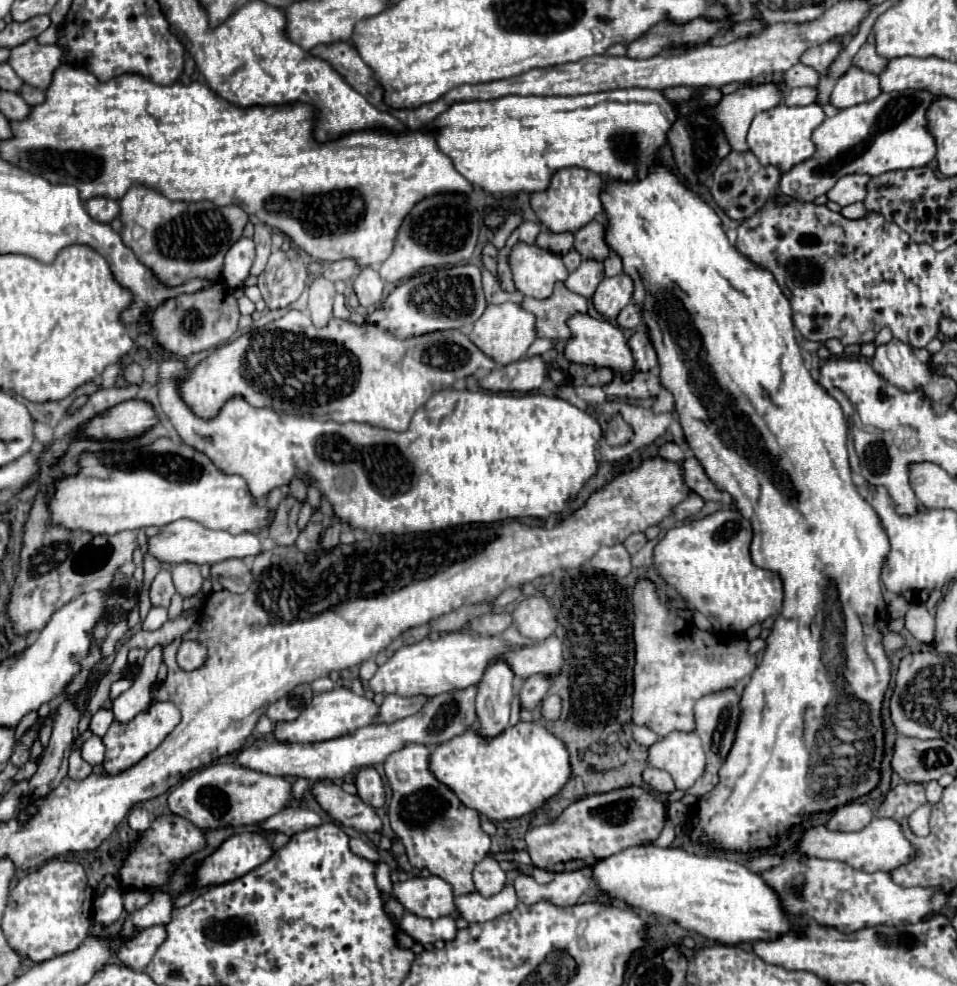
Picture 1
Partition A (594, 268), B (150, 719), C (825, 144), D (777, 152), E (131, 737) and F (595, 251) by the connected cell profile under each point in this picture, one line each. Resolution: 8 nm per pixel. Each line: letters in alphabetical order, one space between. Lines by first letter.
A
B E
C
D
F

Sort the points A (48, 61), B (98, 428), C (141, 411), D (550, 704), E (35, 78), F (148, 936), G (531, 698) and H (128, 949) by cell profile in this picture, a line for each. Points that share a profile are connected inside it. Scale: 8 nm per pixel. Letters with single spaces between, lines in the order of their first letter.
A E
B C
D
F H
G

